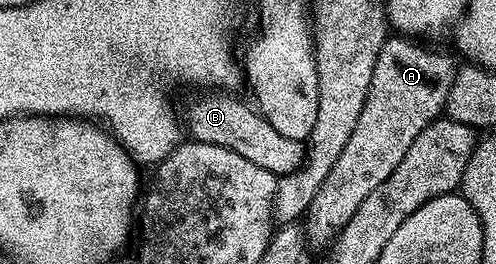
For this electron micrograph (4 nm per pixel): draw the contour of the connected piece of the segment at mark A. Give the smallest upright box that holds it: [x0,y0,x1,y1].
[303,35,455,242]

